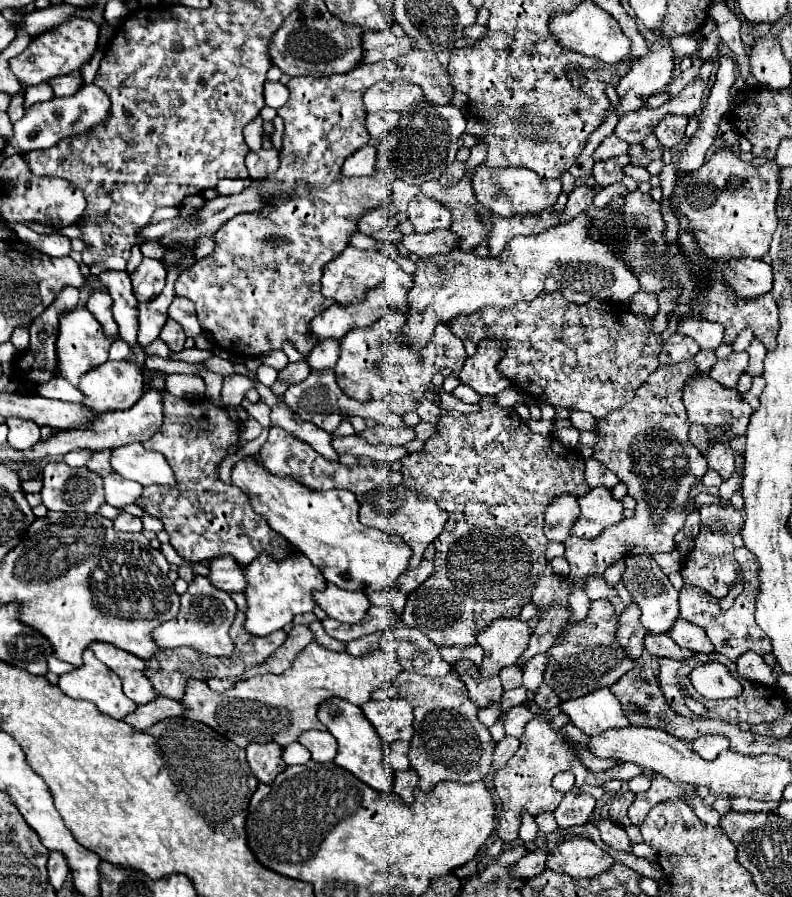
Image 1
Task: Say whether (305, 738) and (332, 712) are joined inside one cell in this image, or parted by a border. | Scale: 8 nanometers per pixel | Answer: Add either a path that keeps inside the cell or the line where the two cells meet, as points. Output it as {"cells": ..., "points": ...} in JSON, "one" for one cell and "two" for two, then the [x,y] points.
{"cells":"two","points":[[325,730],[328,730],[334,736],[334,739],[336,739],[338,744],[338,750],[333,761]]}

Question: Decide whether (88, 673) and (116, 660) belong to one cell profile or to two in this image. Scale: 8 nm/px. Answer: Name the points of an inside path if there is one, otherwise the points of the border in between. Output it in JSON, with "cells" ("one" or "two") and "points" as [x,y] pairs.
{"cells":"two","points":[[88,648],[94,652],[94,655],[102,663],[105,663],[116,673],[122,682],[126,697],[132,699],[139,706]]}

